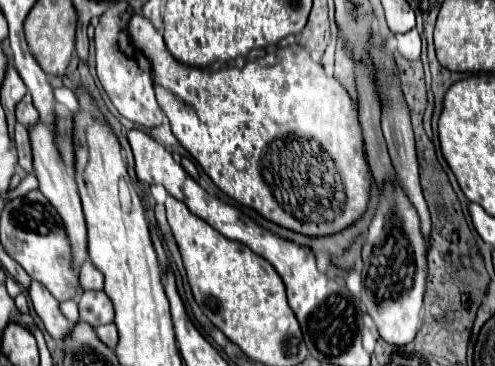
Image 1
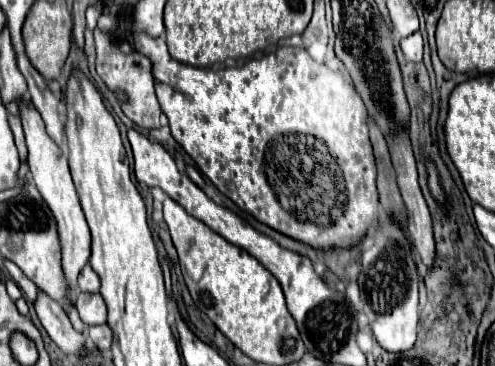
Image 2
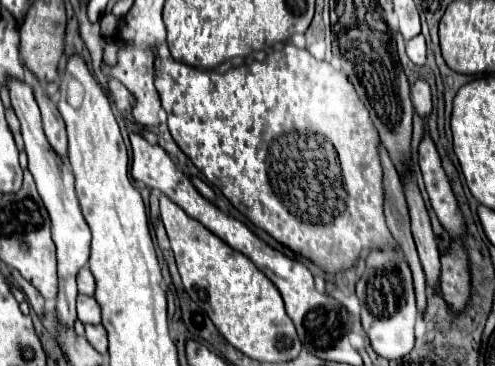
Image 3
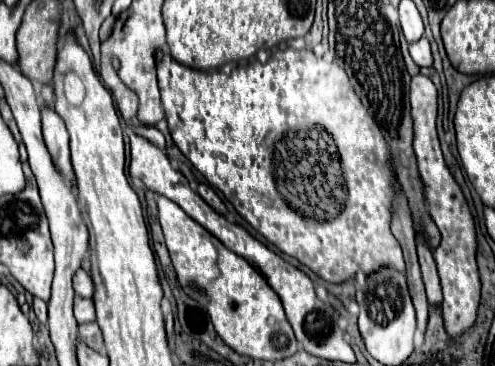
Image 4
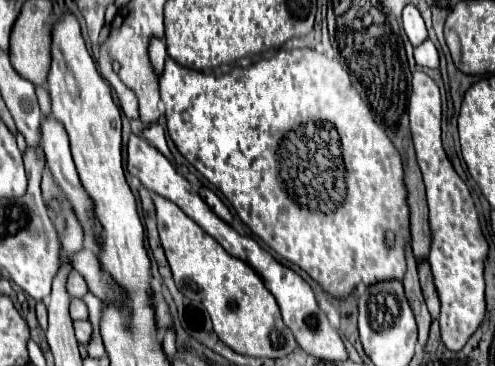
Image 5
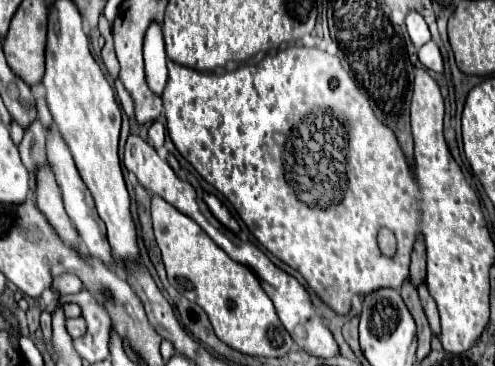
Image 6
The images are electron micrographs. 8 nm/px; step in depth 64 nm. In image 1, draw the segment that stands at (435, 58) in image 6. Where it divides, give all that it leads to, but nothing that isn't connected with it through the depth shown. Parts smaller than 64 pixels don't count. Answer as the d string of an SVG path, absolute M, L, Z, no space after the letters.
M410 30L410 32L406 32L406 34L398 34L396 40L398 40L398 52L400 52L404 58L408 58L408 60L418 60L418 58L420 58L420 48L422 48L422 44L420 44L420 34L418 34L418 30Z

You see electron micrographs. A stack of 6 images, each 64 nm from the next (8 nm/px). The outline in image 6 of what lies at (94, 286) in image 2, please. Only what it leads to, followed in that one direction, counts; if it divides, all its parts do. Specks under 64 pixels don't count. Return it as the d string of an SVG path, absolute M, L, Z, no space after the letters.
M60 274L60 276L52 278L52 284L50 284L50 290L60 296L76 294L76 292L80 292L80 288L82 288L82 280L74 274Z

